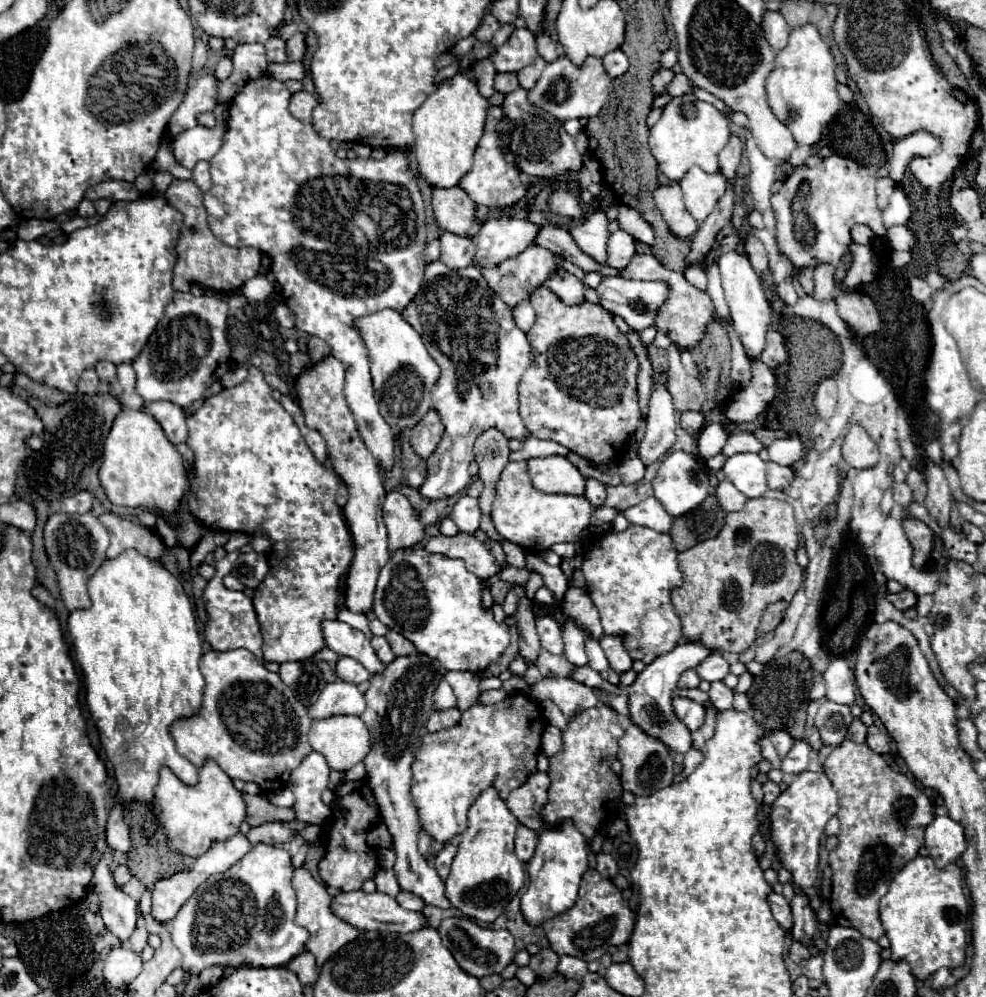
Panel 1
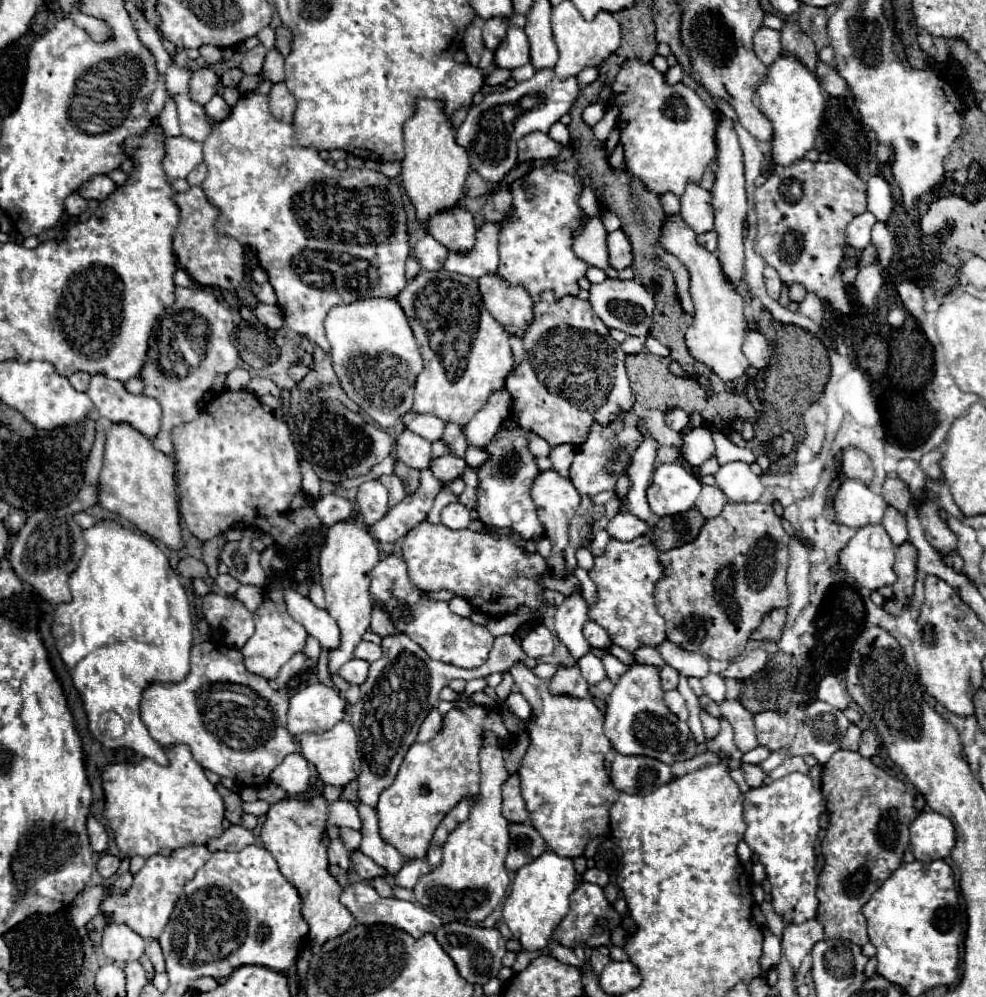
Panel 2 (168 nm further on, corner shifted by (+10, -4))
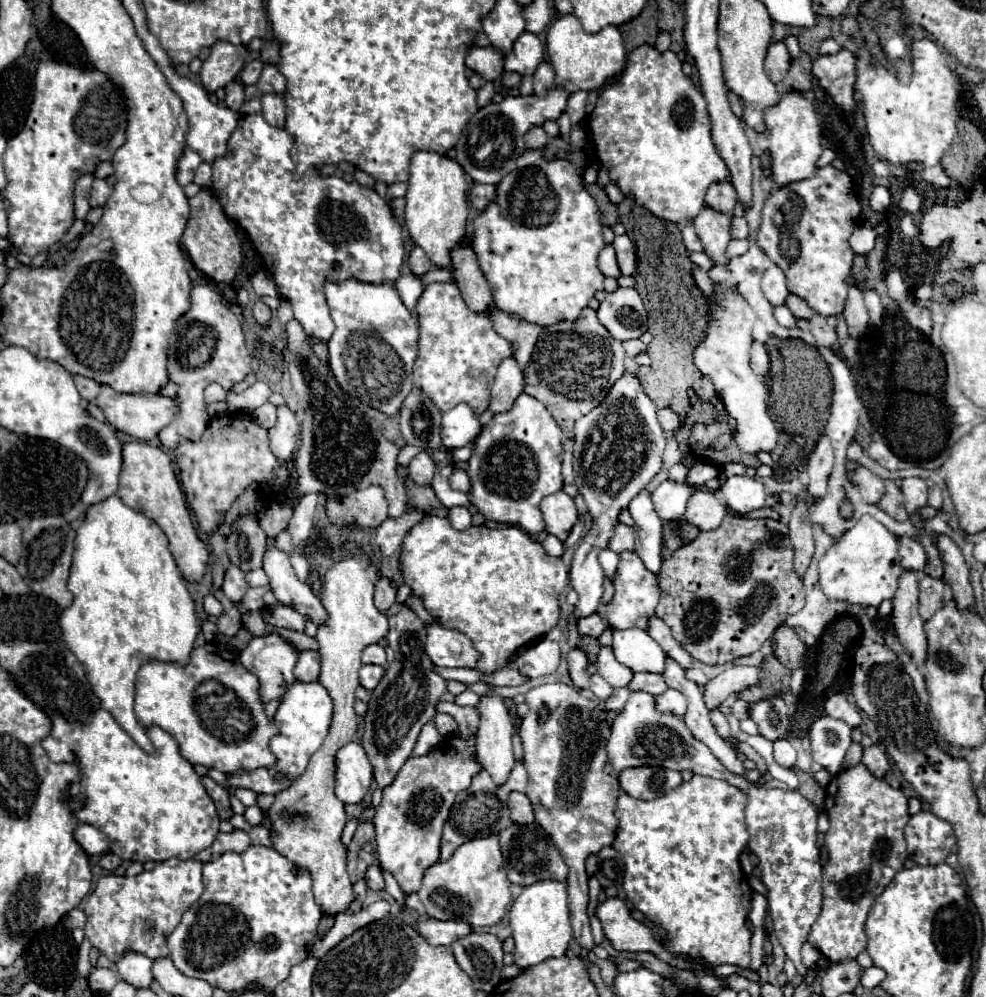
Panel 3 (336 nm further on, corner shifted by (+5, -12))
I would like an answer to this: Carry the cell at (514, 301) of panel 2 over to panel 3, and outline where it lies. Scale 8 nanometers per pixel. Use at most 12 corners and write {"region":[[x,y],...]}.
{"region":[[490,309],[496,333],[512,343],[524,369],[542,327]]}

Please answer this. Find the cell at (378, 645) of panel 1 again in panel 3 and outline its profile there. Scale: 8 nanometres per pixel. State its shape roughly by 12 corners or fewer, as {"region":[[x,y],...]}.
{"region":[[368,645],[362,653],[362,663],[386,665],[382,645]]}

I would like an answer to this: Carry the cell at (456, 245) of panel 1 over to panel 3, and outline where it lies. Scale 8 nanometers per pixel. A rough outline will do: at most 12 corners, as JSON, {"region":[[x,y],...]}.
{"region":[[414,247],[410,269],[414,275],[428,273],[432,265],[424,249]]}

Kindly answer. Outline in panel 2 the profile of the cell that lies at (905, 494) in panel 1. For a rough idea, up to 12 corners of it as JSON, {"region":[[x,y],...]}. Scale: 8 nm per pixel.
{"region":[[887,507],[883,527],[895,545],[907,541],[905,517]]}

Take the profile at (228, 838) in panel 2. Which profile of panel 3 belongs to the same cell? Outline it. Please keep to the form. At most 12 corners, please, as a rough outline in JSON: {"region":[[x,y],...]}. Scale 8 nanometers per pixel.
{"region":[[234,829],[218,833],[196,859],[202,863],[224,853],[244,853],[250,847],[248,833]]}

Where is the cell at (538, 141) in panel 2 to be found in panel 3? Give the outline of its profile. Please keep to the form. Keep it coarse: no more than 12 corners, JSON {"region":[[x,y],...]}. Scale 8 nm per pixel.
{"region":[[542,127],[526,133],[526,149],[544,149],[548,135]]}

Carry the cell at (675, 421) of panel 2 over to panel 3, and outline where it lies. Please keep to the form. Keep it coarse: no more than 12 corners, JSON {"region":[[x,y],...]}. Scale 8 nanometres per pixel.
{"region":[[660,409],[658,419],[664,431],[674,433],[682,427],[672,409]]}

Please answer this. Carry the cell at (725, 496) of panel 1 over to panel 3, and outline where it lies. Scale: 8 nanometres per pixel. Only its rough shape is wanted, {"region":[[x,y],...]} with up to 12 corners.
{"region":[[712,491],[688,501],[684,519],[700,531],[720,527],[726,505]]}

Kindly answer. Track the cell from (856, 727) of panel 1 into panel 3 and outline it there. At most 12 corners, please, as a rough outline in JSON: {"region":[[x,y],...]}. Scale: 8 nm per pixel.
{"region":[[852,743],[844,767],[854,767],[862,759],[860,743]]}

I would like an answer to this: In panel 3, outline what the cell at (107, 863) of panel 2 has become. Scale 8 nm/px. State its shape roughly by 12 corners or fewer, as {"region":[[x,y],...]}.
{"region":[[114,853],[100,859],[100,867],[114,873],[122,859]]}

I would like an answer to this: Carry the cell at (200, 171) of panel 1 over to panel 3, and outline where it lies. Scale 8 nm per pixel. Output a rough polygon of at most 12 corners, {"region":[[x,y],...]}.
{"region":[[202,163],[194,183],[206,189],[212,185],[212,167]]}

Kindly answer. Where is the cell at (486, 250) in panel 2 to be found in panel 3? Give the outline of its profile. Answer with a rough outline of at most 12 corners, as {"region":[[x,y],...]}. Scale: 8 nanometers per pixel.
{"region":[[434,267],[422,281],[434,283],[434,281],[450,281],[452,273],[450,269]]}

